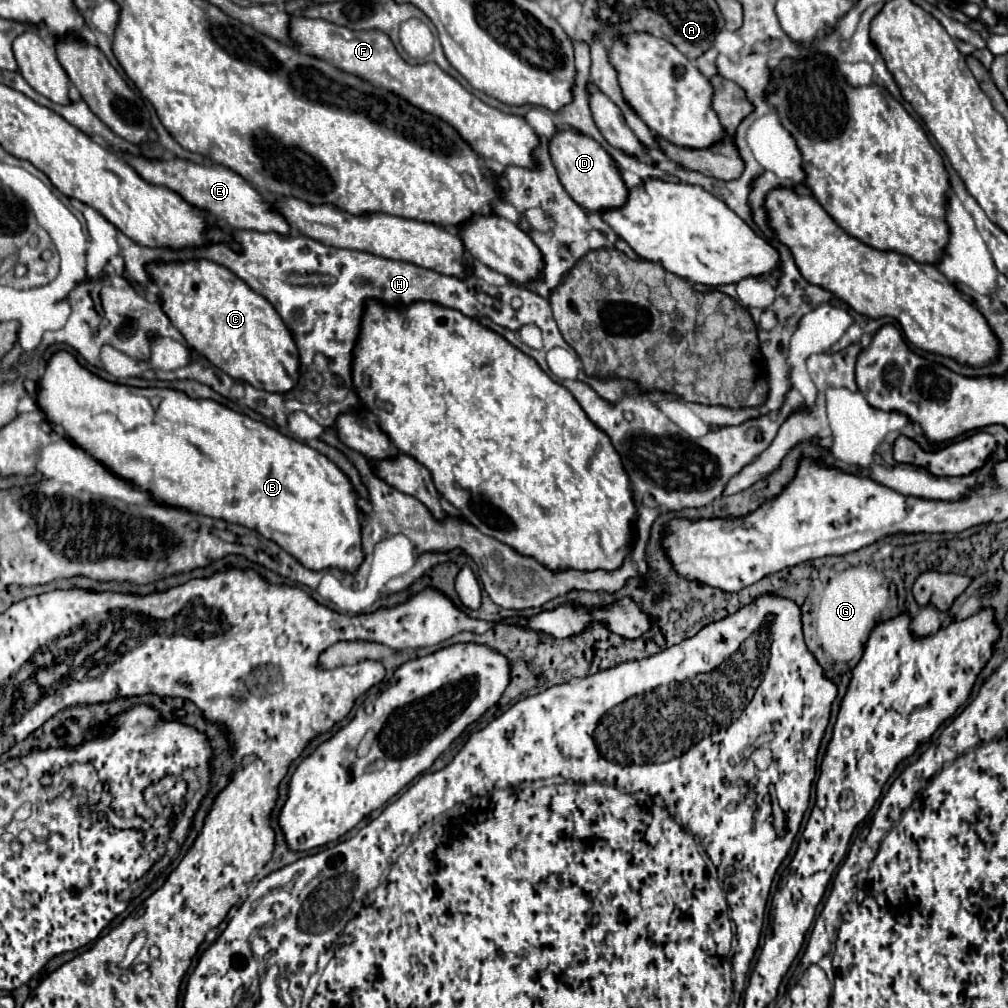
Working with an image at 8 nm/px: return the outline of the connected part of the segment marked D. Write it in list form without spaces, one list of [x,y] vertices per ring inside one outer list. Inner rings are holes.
[[[572,129],[558,131],[550,139],[550,157],[558,171],[560,183],[580,207],[592,213],[604,213],[608,209],[620,209],[624,207],[624,201],[628,201],[628,187],[624,185],[614,159],[596,141],[592,141],[592,137]]]

